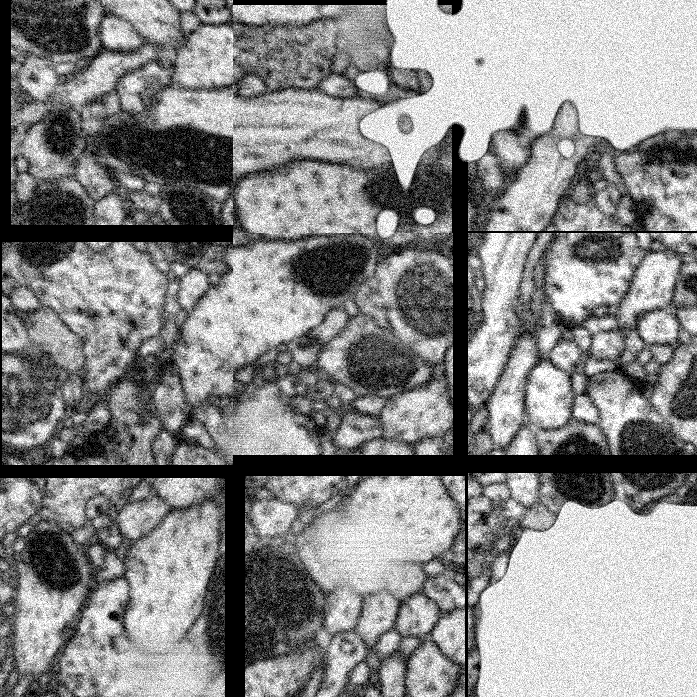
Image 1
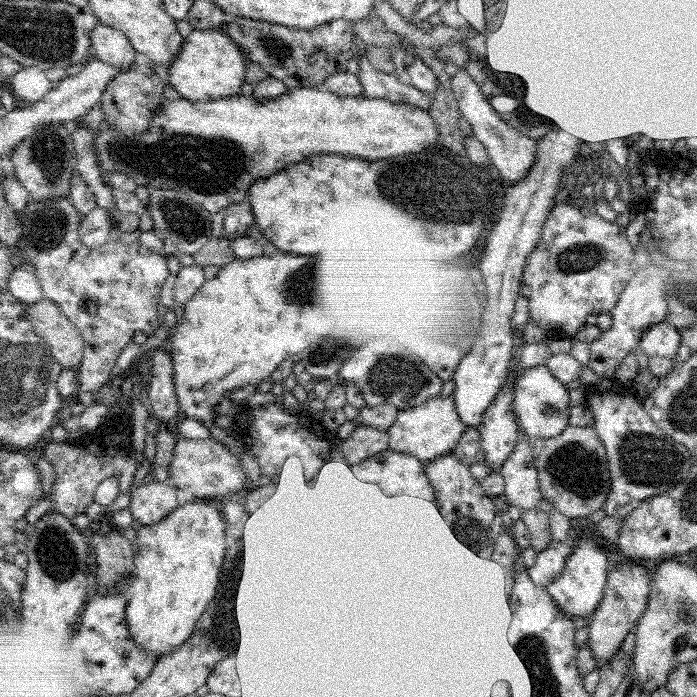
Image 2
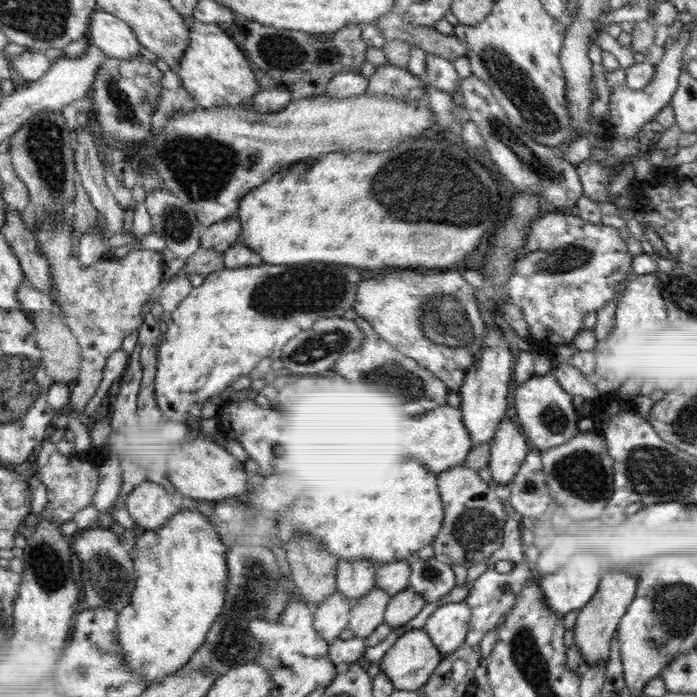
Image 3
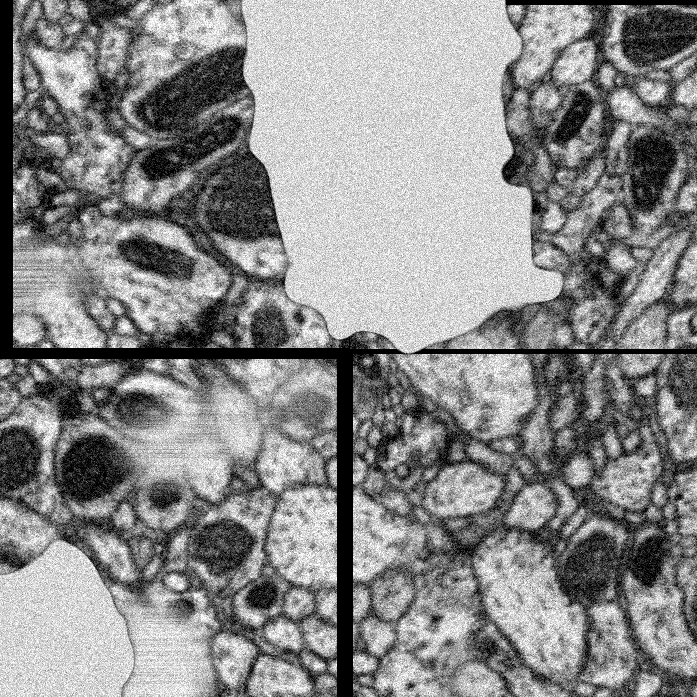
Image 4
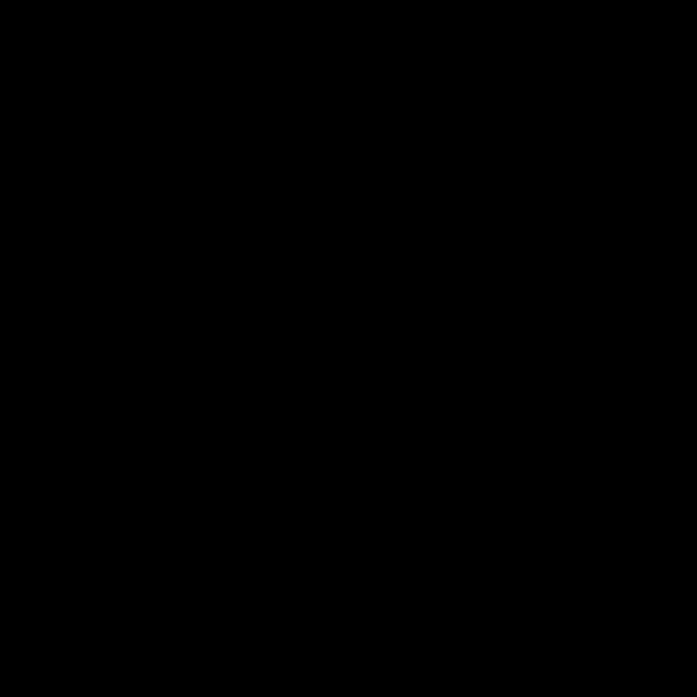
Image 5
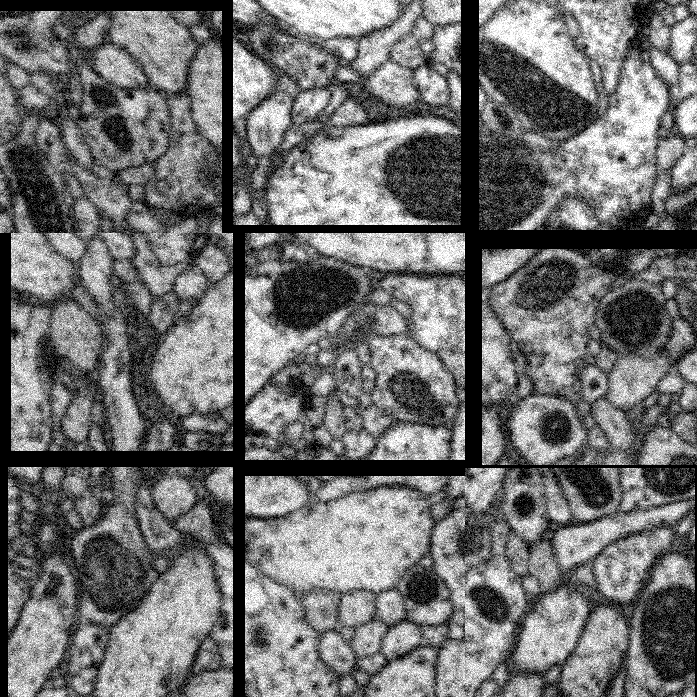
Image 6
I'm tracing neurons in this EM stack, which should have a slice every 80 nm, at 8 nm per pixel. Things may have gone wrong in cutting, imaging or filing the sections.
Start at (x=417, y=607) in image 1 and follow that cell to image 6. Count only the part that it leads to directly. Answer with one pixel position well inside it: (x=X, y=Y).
(x=407, y=636)

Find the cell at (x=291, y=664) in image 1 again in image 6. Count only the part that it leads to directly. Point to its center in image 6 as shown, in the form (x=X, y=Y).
(x=219, y=686)

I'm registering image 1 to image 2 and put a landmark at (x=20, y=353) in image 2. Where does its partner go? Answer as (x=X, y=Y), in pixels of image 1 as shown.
(x=21, y=362)

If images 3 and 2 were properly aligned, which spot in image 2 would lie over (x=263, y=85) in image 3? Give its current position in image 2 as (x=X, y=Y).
(x=261, y=81)

